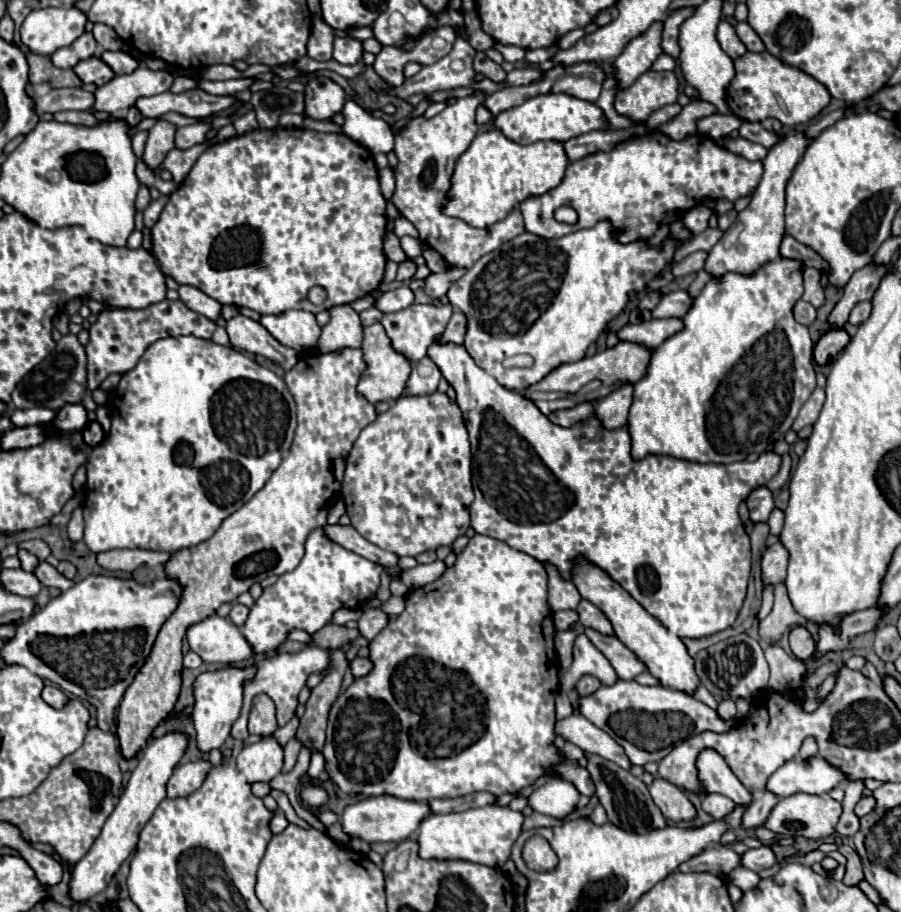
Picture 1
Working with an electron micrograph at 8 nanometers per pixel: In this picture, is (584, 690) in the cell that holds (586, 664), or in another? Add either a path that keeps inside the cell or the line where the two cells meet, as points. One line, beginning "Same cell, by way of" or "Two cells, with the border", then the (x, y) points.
Two cells, with the border (575, 692), (577, 682), (584, 675), (594, 676), (595, 678), (598, 678), (601, 681), (602, 685)

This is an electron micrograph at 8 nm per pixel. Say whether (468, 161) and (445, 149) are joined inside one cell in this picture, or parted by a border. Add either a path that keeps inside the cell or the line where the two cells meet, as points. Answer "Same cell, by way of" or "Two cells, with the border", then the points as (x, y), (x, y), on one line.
Two cells, with the border (482, 127), (469, 148), (455, 162), (450, 188), (447, 190), (445, 205), (442, 209)

